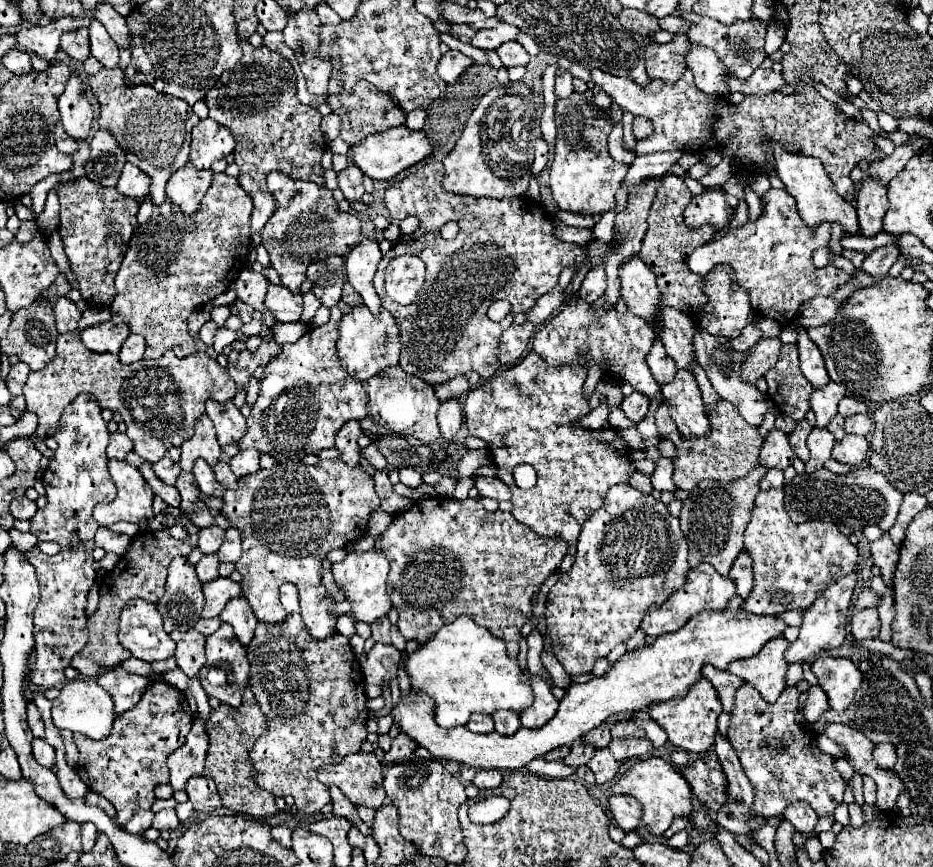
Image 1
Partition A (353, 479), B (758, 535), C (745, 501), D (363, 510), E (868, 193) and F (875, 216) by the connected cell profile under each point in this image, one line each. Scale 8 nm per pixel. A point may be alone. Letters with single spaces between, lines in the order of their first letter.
A D
B
C
E F

